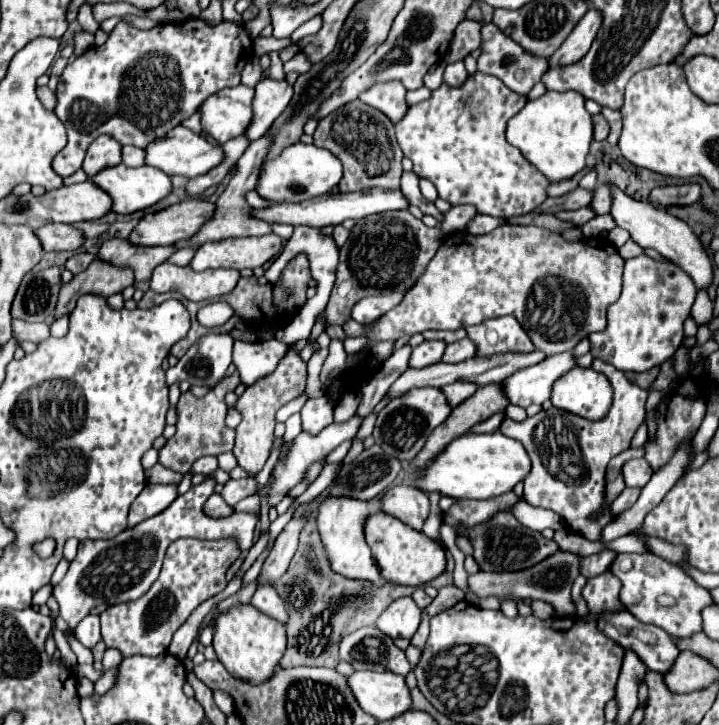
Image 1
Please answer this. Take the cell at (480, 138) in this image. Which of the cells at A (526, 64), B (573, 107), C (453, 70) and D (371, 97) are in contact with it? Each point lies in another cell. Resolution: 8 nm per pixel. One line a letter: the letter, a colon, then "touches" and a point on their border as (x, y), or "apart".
A: touches (502, 82)
B: touches (520, 150)
C: touches (455, 86)
D: touches (403, 115)

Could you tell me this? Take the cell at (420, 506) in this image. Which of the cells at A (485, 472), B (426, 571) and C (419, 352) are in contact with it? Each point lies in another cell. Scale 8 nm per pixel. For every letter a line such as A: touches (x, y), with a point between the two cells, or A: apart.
A: touches (419, 489)
B: touches (399, 520)
C: apart

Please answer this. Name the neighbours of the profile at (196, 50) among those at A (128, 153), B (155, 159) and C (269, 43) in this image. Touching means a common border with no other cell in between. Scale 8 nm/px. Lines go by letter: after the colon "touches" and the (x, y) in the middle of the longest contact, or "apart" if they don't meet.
A: touches (134, 146)
B: touches (163, 136)
C: touches (252, 48)

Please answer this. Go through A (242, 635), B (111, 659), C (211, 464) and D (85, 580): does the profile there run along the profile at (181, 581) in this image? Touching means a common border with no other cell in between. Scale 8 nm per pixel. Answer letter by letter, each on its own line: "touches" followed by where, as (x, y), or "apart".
A: apart
B: touches (117, 650)
C: apart
D: touches (162, 564)

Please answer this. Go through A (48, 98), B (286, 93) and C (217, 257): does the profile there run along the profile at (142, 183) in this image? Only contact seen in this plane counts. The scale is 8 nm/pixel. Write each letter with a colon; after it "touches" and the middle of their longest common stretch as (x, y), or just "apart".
A: apart
B: apart
C: apart

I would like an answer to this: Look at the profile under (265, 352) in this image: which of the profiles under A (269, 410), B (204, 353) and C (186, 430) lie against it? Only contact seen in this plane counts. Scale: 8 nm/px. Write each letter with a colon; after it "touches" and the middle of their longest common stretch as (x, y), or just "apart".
A: touches (272, 370)
B: touches (232, 352)
C: touches (238, 376)

